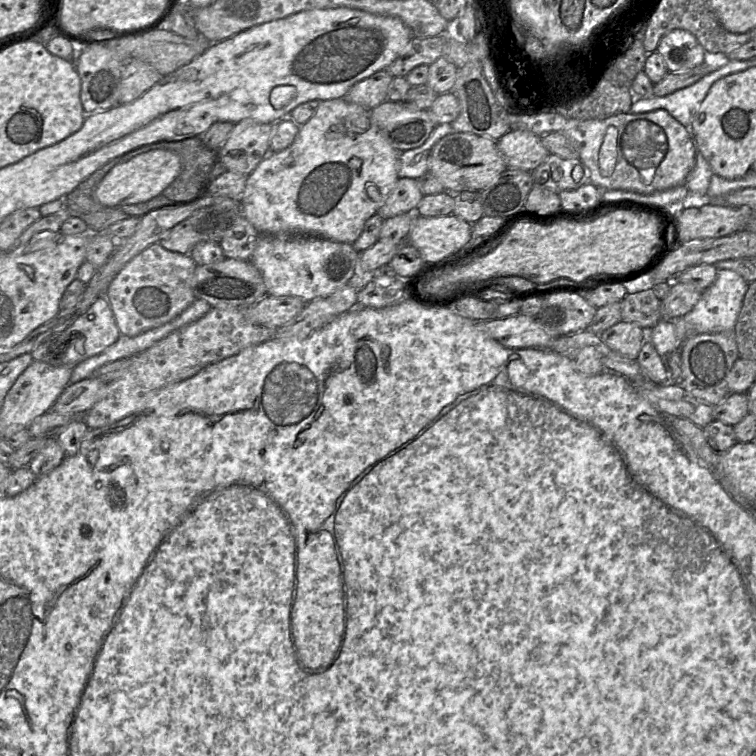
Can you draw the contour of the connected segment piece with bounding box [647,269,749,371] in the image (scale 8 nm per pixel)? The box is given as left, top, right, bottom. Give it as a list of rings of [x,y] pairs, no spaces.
[[[719,269],[714,283],[701,293],[699,301],[691,311],[676,320],[662,319],[651,330],[647,330],[647,339],[654,345],[667,371],[670,371],[669,354],[680,351],[681,355],[681,347],[689,337],[734,330],[748,284],[738,273],[729,269]]]

